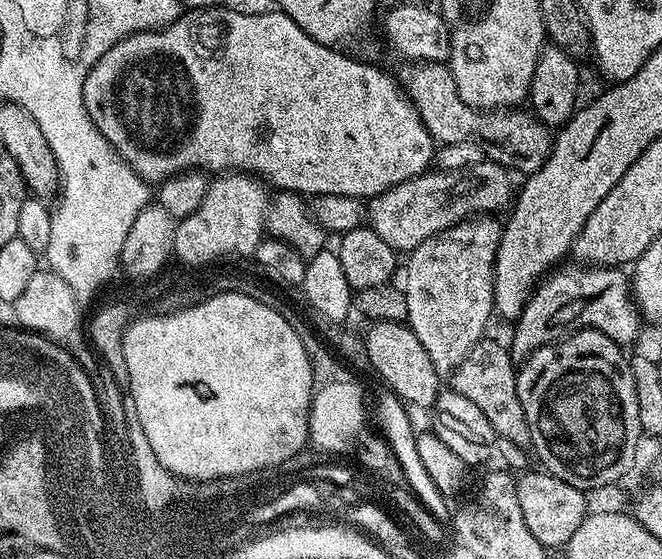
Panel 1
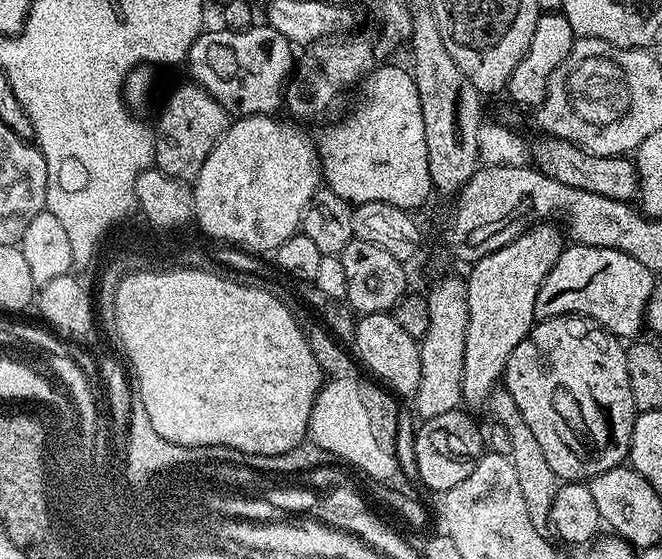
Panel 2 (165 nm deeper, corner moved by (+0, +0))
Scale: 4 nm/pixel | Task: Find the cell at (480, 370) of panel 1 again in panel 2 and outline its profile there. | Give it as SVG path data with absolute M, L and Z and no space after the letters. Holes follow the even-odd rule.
M497 386L493 389L486 408L487 411L492 411L491 419L504 426L507 433L510 434L511 451L508 459L512 461L514 470L518 474L522 498L526 498L526 506L530 510L530 522L534 522L534 526L538 529L547 529L550 524L554 498L562 483L560 477L554 474L554 470L550 470L550 462L546 462L546 454L542 454L542 445L535 440L526 418L522 418L522 410L518 410L518 406L514 402L514 398L510 398L507 388Z

